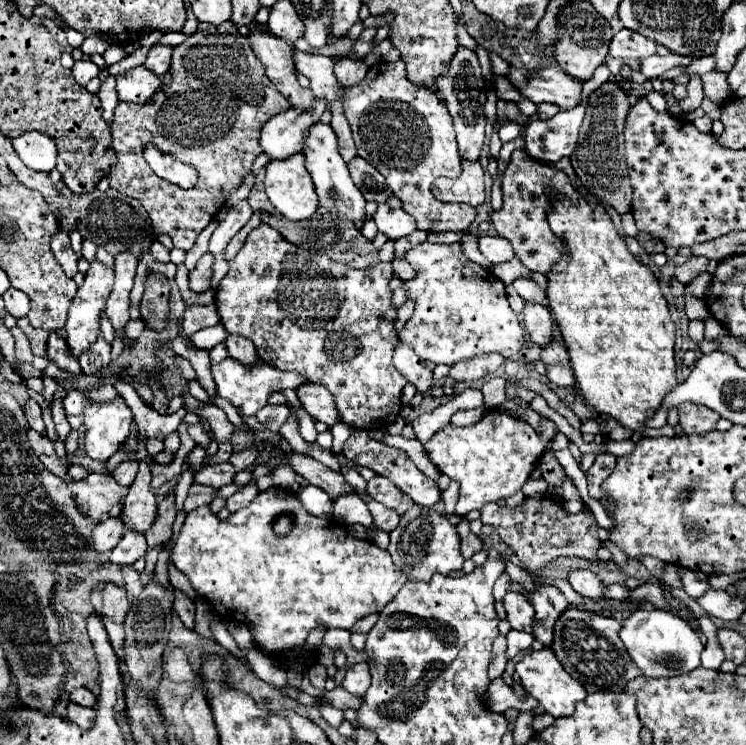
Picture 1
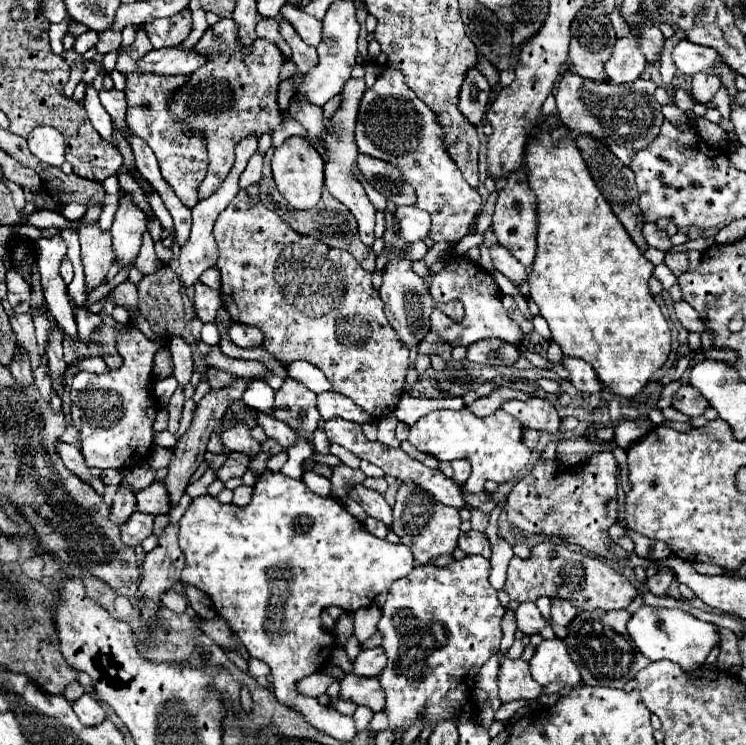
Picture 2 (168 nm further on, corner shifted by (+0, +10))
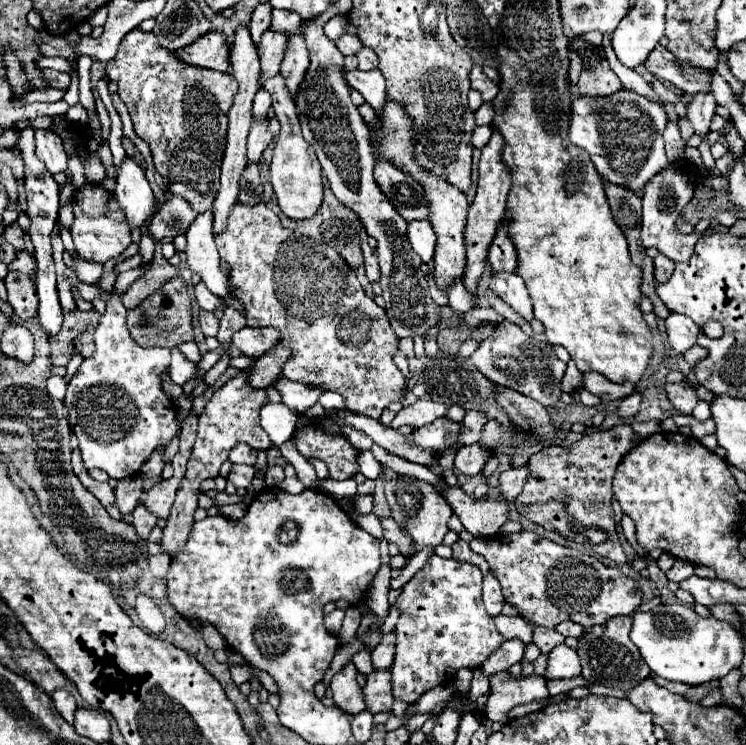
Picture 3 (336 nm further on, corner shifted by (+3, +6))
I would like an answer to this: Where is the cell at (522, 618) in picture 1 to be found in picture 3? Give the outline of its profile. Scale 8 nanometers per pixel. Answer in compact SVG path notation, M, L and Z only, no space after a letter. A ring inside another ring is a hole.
M530 621L530 627L532 627L532 641L540 647L542 653L550 653L554 649L554 645L564 643L564 637L558 635L556 629L546 629L546 627L534 625L532 621Z

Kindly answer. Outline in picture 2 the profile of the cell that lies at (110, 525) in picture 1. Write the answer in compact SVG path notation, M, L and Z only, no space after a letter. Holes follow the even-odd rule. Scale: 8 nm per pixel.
M121 485L115 499L113 499L113 505L111 505L111 517L113 521L117 521L119 525L125 523L129 519L129 515L137 509L137 501L135 501L135 491L127 485Z

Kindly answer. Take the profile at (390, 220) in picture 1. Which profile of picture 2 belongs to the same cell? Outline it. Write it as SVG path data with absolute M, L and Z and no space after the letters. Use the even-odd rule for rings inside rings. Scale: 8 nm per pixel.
M397 207L397 221L401 221L401 237L405 241L423 241L431 229L431 217L419 207Z

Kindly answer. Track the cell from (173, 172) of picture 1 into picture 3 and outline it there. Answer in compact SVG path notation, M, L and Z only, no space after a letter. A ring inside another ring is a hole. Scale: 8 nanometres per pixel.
M132 29L120 43L118 57L106 65L110 81L118 83L118 95L126 103L134 131L152 151L156 171L174 195L184 197L196 213L212 207L218 195L220 161L226 147L228 109L238 83L230 73L186 65L172 51L162 49L154 33ZM188 99L192 115L188 113Z

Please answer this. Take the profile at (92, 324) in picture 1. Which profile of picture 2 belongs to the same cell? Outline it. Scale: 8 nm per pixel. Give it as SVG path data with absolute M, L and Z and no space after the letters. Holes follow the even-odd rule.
M97 223L79 227L79 243L81 243L81 261L85 267L85 283L87 293L93 287L103 285L103 279L113 265L113 247L111 233L103 231Z

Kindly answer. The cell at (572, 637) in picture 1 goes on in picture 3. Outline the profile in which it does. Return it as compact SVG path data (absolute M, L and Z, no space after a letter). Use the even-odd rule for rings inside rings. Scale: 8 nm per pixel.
M610 617L606 625L594 625L590 629L584 629L582 637L578 639L578 657L582 661L582 677L588 683L598 685L610 685L612 689L628 691L634 685L642 683L650 675L650 667L644 663L644 659L638 653L638 647L632 645L628 633L632 627L632 617Z

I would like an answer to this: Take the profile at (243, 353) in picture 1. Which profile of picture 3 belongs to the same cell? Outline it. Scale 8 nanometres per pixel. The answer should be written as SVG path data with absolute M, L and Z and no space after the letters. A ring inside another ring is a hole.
M242 327L232 335L232 347L240 349L242 355L250 357L262 357L266 351L272 349L272 345L280 339L280 333L276 329L254 329L254 327Z

